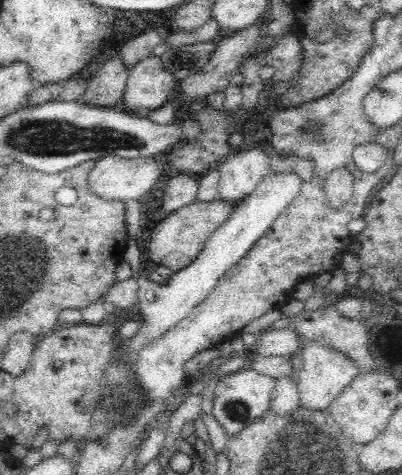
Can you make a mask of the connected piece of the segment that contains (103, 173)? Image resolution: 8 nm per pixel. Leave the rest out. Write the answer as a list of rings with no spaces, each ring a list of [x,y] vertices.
[[[108,155],[95,160],[95,165],[87,176],[88,189],[106,201],[139,201],[141,197],[154,190],[162,175],[160,162],[153,157],[122,158]]]

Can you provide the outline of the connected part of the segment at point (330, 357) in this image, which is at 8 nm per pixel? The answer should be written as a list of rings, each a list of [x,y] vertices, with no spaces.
[[[303,340],[298,355],[302,361],[297,382],[299,406],[306,410],[326,410],[352,379],[362,372],[351,358],[339,350],[332,350],[314,341]]]

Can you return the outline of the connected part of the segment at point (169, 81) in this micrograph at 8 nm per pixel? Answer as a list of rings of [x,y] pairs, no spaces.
[[[150,56],[129,71],[124,98],[118,109],[144,114],[161,108],[179,91],[179,82],[162,65],[161,58]]]

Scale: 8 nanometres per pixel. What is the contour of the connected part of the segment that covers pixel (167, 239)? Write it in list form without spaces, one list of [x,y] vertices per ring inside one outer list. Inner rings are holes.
[[[216,199],[210,202],[195,201],[188,206],[166,215],[151,233],[149,260],[154,265],[165,266],[173,272],[186,268],[202,252],[206,240],[217,228],[220,228],[232,213],[232,204]]]

